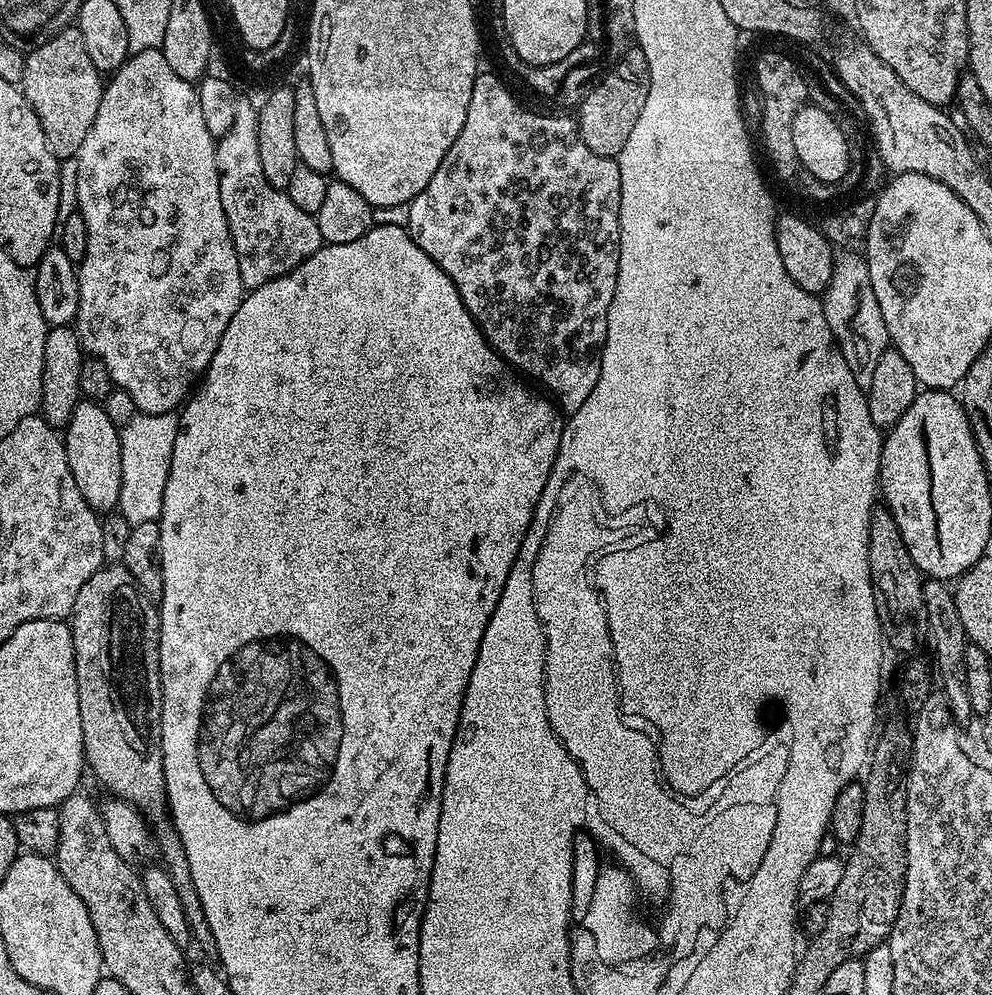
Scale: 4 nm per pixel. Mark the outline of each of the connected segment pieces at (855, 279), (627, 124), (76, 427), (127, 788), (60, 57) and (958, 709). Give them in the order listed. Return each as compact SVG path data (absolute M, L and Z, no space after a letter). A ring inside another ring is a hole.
M844 254L832 265L832 277L822 293L826 322L832 336L840 345L846 366L854 373L854 382L862 389L871 386L871 375L882 354L890 348L886 322L882 322L882 310L878 310L878 298L874 298L874 286L870 286L870 270L867 259L860 254Z
M633 46L615 61L616 65L589 90L580 104L578 127L582 142L594 150L594 154L619 157L622 146L626 146L626 138L634 131L638 122L638 114L642 114L642 106L646 106L646 98L650 90L650 70L639 46Z
M81 399L76 405L70 422L63 429L62 439L66 458L70 462L70 474L82 490L82 498L98 514L108 514L119 505L122 490L122 450L120 428L106 418L103 403Z
M105 563L103 568L90 574L90 578L86 578L86 586L78 590L78 598L74 598L70 627L74 638L78 714L82 714L82 742L87 767L112 791L109 793L115 799L125 800L140 809L144 819L154 829L154 844L158 849L158 856L160 852L164 859L163 867L170 874L170 882L174 882L174 891L182 901L182 910L186 914L193 941L199 942L203 936L205 939L209 935L208 923L202 910L202 898L198 898L198 890L194 890L194 878L190 878L190 862L186 862L186 850L172 826L162 766L160 614L157 605L140 591L136 579L132 577L130 570L124 568L123 563Z
M67 26L44 44L36 46L33 52L24 57L24 73L19 87L24 93L26 102L34 110L46 134L46 142L57 160L75 157L82 146L90 126L94 126L94 114L98 114L98 102L102 102L105 81L102 74L90 62L86 54L86 42L82 42L79 28Z
M925 579L924 605L926 606L926 618L928 619L928 640L932 644L932 656L938 680L944 683L943 699L946 701L952 716L957 722L973 719L974 713L970 706L970 698L966 694L966 666L962 666L966 637L964 627L958 618L958 606L953 589L945 581ZM936 659L936 664L935 660ZM940 671L940 676L939 672Z

